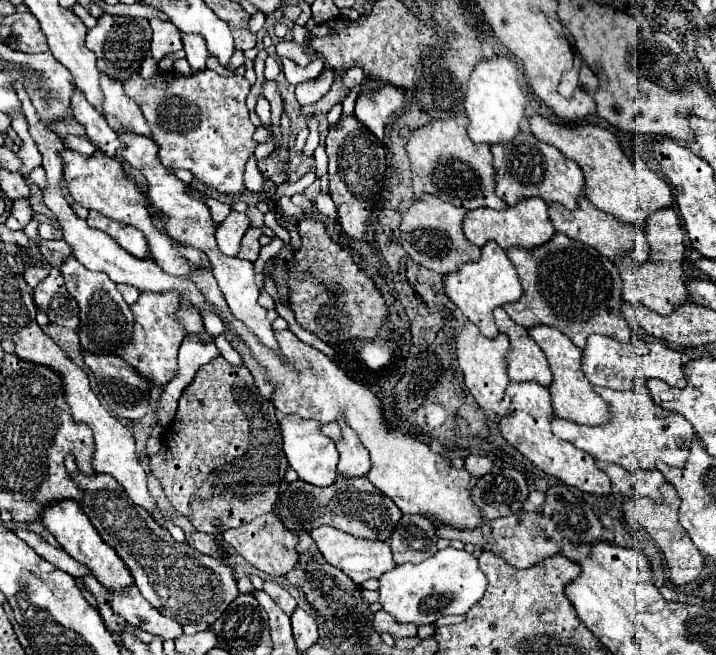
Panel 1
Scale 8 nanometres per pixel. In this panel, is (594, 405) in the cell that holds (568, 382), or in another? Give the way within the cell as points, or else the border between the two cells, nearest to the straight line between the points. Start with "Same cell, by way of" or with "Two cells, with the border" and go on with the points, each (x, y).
Same cell, by way of (580, 393)

